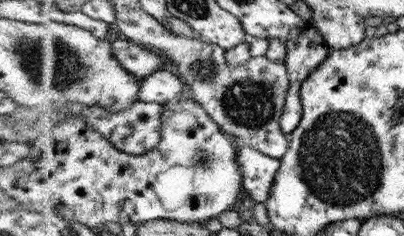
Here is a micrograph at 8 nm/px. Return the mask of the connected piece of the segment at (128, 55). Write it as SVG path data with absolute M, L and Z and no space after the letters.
M131 38L116 40L113 51L123 67L139 78L149 78L153 73L171 69L170 59L163 50Z

